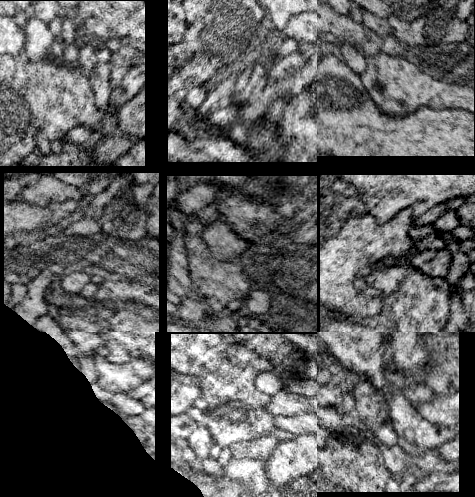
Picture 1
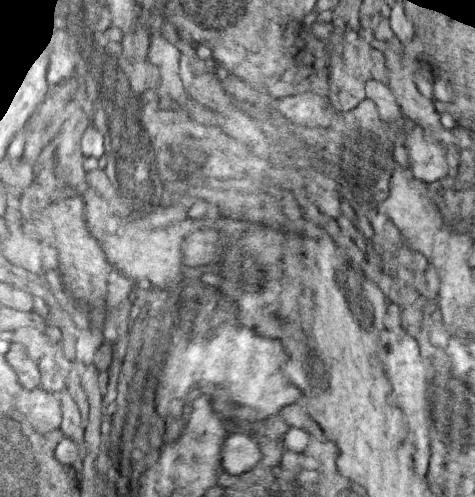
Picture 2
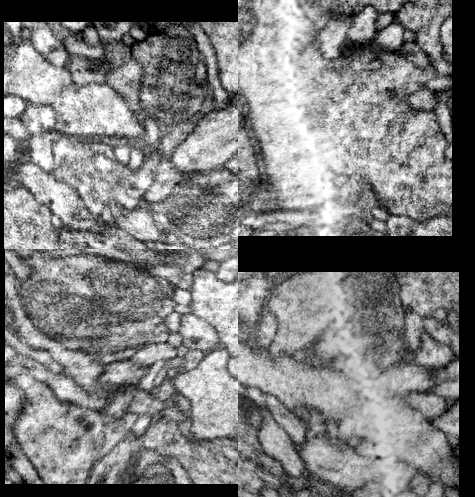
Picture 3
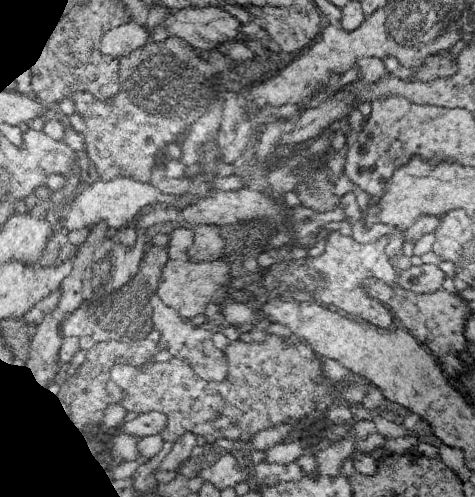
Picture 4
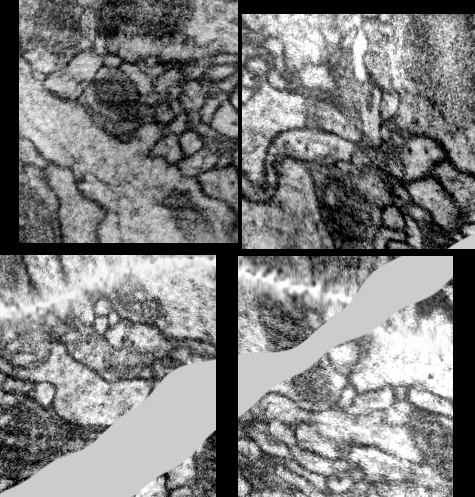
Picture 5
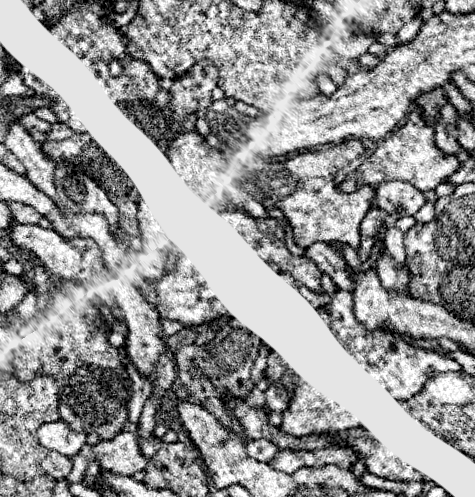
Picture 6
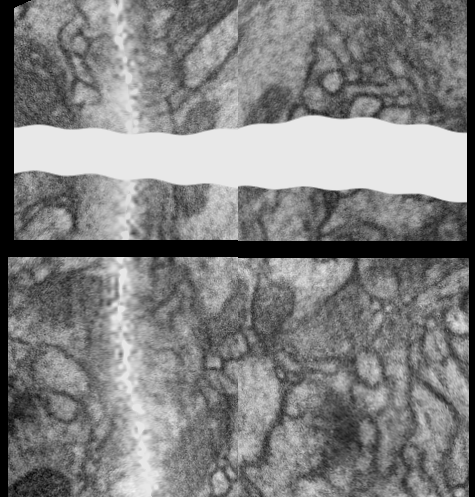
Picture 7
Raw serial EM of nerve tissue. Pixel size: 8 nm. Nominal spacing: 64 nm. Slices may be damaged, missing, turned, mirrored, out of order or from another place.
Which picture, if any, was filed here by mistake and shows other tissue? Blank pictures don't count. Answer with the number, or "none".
none

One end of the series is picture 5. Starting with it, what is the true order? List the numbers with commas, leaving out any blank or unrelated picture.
5, 7, 2, 1, 4, 6, 3

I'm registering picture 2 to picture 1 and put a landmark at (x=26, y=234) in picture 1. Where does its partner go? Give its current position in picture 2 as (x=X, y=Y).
(x=123, y=58)

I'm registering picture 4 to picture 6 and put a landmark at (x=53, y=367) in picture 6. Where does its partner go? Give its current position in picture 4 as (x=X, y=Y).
(x=110, y=106)

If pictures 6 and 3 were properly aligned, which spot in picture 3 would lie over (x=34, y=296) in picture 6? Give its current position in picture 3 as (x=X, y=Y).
(x=294, y=496)

